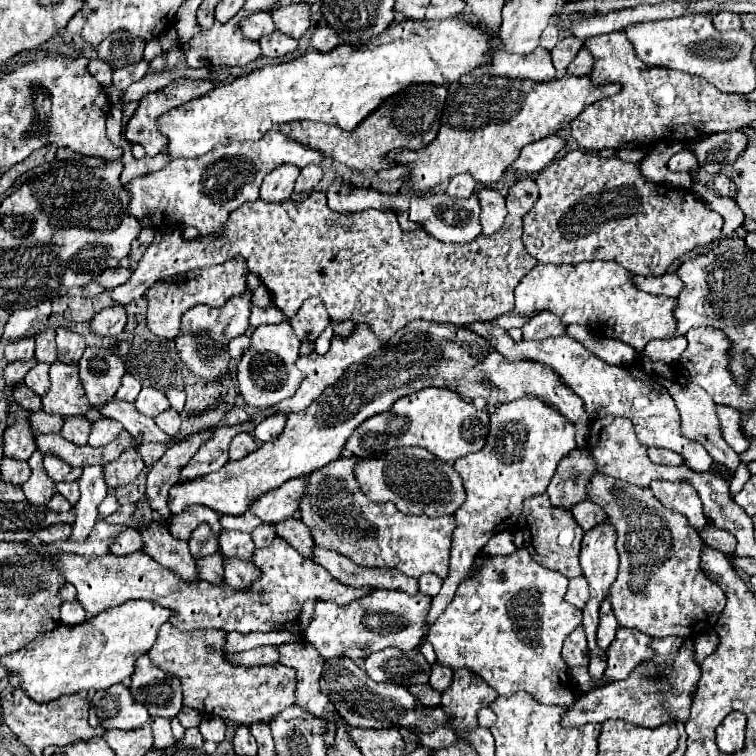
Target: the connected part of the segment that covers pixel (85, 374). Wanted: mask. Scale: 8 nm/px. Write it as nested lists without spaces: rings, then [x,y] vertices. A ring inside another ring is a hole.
[[[86,348],[80,362],[80,382],[86,390],[86,396],[92,406],[100,406],[108,402],[124,376],[122,360],[104,348]]]

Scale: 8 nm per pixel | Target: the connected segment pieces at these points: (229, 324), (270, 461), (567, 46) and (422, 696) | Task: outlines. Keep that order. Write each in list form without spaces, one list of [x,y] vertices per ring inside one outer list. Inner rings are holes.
[[[244,292],[240,296],[230,298],[222,308],[212,306],[194,306],[182,316],[182,336],[178,336],[176,350],[182,362],[198,376],[206,380],[216,380],[228,370],[228,342],[234,336],[240,336],[248,330],[250,322],[250,308],[252,308],[252,292]]]
[[[416,320],[394,334],[386,346],[374,352],[374,356],[354,364],[352,372],[346,372],[334,386],[328,386],[324,396],[306,410],[290,414],[278,440],[262,444],[238,462],[230,460],[210,476],[200,476],[198,480],[186,480],[172,486],[168,506],[172,514],[178,514],[192,504],[204,504],[220,514],[244,514],[250,502],[260,494],[278,488],[286,480],[308,476],[310,472],[338,460],[348,436],[366,418],[388,412],[398,398],[428,386],[456,390],[460,380],[468,380],[468,398],[484,396],[486,402],[498,406],[516,398],[534,396],[558,410],[570,422],[578,422],[582,426],[588,424],[582,398],[574,396],[550,366],[532,360],[506,360],[488,340],[470,330],[462,330],[460,334],[460,328],[454,324]]]
[[[566,36],[554,46],[554,50],[550,54],[552,54],[552,64],[556,68],[558,78],[562,78],[566,74],[568,64],[574,60],[574,56],[580,52],[580,48],[582,48],[582,40],[574,38],[574,36]]]
[[[429,683],[417,685],[418,686],[412,686],[410,692],[412,692],[414,696],[418,696],[418,700],[422,700],[426,706],[440,706],[440,696],[442,696],[440,692],[436,692]],[[423,685],[431,688],[422,688]]]

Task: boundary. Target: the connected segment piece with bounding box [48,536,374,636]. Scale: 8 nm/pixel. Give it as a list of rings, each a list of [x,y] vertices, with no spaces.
[[[278,536],[268,548],[254,552],[250,562],[262,572],[262,578],[242,590],[230,588],[228,584],[210,584],[204,580],[200,580],[198,584],[186,584],[186,580],[174,576],[170,568],[156,564],[146,552],[134,552],[130,556],[106,554],[96,560],[88,560],[76,554],[54,554],[48,556],[48,560],[62,570],[64,578],[70,584],[74,584],[74,588],[78,590],[78,600],[92,616],[104,612],[106,608],[120,606],[128,600],[152,600],[176,612],[170,622],[178,630],[216,628],[240,634],[286,630],[302,636],[314,616],[314,604],[318,600],[330,600],[338,606],[346,606],[352,600],[374,592],[374,588],[354,588],[340,584],[330,576],[326,568],[314,564],[312,560],[306,560],[306,556],[294,552],[294,548],[290,548],[290,544],[286,544],[286,540],[280,540]]]

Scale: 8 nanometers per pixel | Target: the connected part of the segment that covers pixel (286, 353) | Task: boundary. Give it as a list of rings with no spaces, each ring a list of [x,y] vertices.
[[[280,322],[274,326],[258,326],[250,338],[252,344],[244,352],[236,368],[238,390],[248,406],[264,410],[284,398],[290,398],[298,390],[298,384],[302,382],[302,372],[298,372],[294,362],[298,358],[300,340],[294,336],[294,330],[288,322]]]

